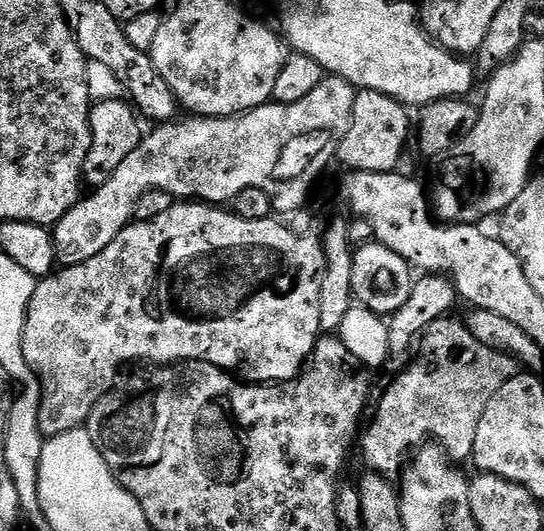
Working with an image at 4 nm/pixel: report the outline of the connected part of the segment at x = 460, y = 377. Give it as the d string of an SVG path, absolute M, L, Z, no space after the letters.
M447 316L436 320L426 329L426 333L422 335L416 347L412 361L403 369L407 370L383 392L382 399L374 410L374 419L371 420L370 427L368 427L368 422L360 438L362 458L370 465L367 467L373 473L383 476L401 475L411 455L431 440L445 450L451 462L469 463L474 457L476 428L480 428L484 408L488 408L488 400L492 400L492 396L496 396L496 392L502 385L520 372L518 359L512 357L511 354L480 344L480 340L472 336L465 321L461 317L459 319L454 317Z

